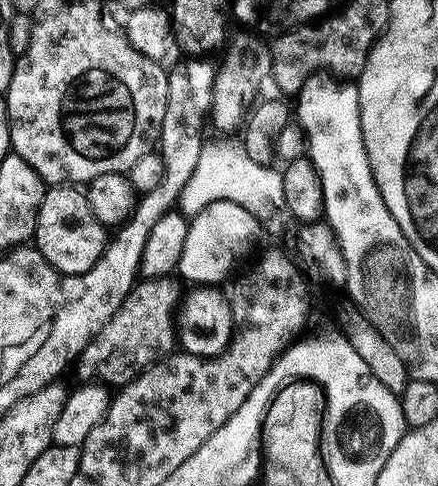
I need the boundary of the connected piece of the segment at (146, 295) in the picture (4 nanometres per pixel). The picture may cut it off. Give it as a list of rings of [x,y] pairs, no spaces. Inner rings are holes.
[[[173,277],[134,282],[129,296],[121,302],[111,321],[103,325],[100,333],[85,346],[79,356],[81,371],[86,375],[86,380],[99,378],[111,385],[124,385],[174,350],[174,311],[179,301],[176,282],[178,280]]]

